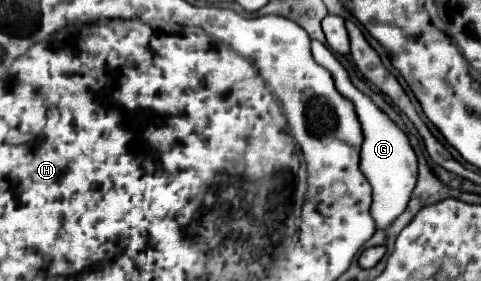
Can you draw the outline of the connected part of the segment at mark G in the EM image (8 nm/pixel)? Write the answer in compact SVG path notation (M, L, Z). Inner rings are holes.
M319 40L311 42L311 50L313 50L313 58L317 64L321 64L323 68L327 68L335 80L335 88L353 102L361 128L363 128L363 146L361 146L361 170L367 176L371 188L373 188L373 204L371 204L371 216L375 220L377 230L387 230L393 220L397 216L403 214L403 210L407 208L407 202L411 198L411 192L415 188L417 182L417 156L409 144L409 138L399 130L399 126L387 116L383 114L373 102L371 98L367 98L363 92L359 92L351 80L347 70L339 64L339 60L331 54L331 50L321 44Z

